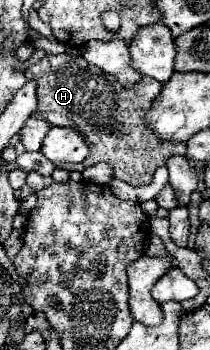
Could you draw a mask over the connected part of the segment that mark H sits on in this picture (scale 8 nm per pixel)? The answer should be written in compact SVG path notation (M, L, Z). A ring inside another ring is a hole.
M44 55L38 63L26 69L28 79L38 81L38 113L58 127L72 127L88 143L90 157L84 159L86 167L108 163L116 179L134 187L152 183L154 169L164 165L172 155L184 155L186 145L178 141L158 139L144 123L144 113L152 105L162 83L152 77L142 77L136 85L124 87L120 81L104 73L100 67L90 65L82 55Z

